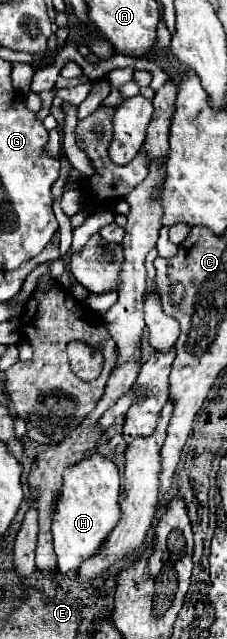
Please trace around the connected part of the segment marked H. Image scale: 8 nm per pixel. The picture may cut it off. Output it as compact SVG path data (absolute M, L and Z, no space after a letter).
M91 455L63 473L63 493L57 499L53 515L53 545L57 553L59 571L65 575L77 573L83 561L93 557L107 541L121 519L119 507L119 471L117 465L101 455Z

